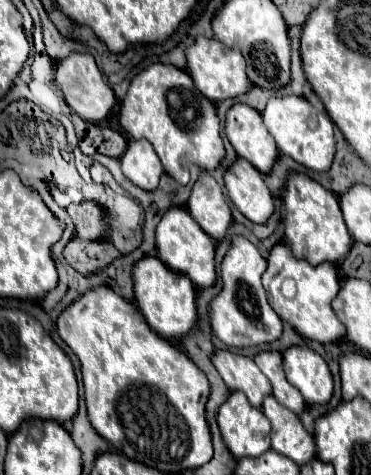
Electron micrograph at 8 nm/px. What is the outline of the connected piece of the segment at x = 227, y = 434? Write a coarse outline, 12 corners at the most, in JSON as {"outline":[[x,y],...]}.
{"outline":[[238,391],[218,427],[236,459],[270,449],[270,421]]}

